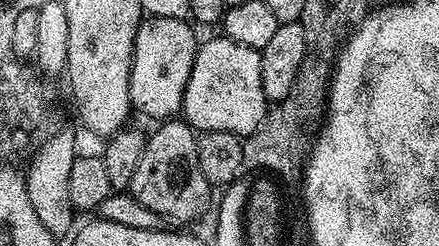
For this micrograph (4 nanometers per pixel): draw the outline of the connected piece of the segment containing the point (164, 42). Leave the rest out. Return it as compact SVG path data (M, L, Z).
M147 16L139 25L134 40L130 68L130 103L146 117L170 119L181 110L188 75L198 54L199 38L194 38L195 26L186 19L164 19Z

